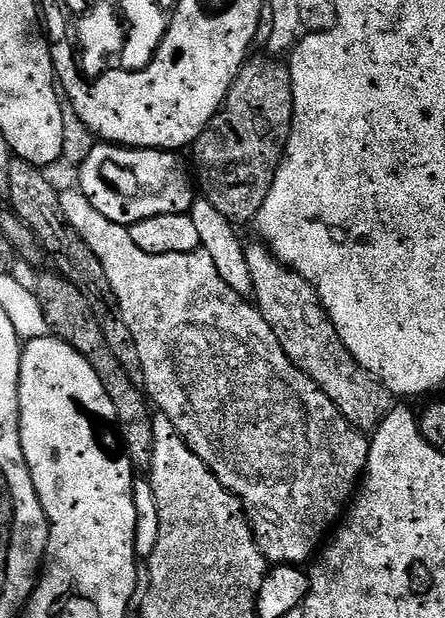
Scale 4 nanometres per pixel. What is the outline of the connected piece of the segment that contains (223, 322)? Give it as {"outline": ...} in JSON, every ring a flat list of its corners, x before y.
{"outline":[[77,188,67,189,61,193,61,205,63,214,67,214,67,222,75,226,79,238,83,238,83,242,87,242,87,246,95,250,95,258,103,262,103,270,111,282,111,290,115,298,119,298,119,310,123,314,123,322,127,322,127,330,131,330,135,338,135,350,139,350,139,362,143,366,145,375,144,387,156,411,160,415,171,418,175,430,184,438,185,445,213,471,215,478,223,482,228,492,240,498,242,504,248,509,247,515,253,525,253,537,270,565,301,566,305,564,304,560,312,561,315,553,322,547,323,541,330,535,331,529,342,519,347,505,358,491,359,481,365,475,369,457,369,440,366,433,352,428,347,418,339,414,335,402,331,402,331,398,327,398,327,394,323,394,323,390,319,390,319,386,315,386,315,382,307,374,303,374,303,370,296,368,291,358,287,358,283,346,279,346,279,338,275,338,271,326,267,326,261,311,246,297,231,290,231,286,227,286,223,278,219,278,219,270,215,270,215,262,211,254,207,254,204,250,187,254,147,254,139,250,139,246,135,246,126,225,111,222,111,218,103,218,103,214,99,214,99,210,95,210,95,206,91,206,91,202,87,202,87,198]]}

